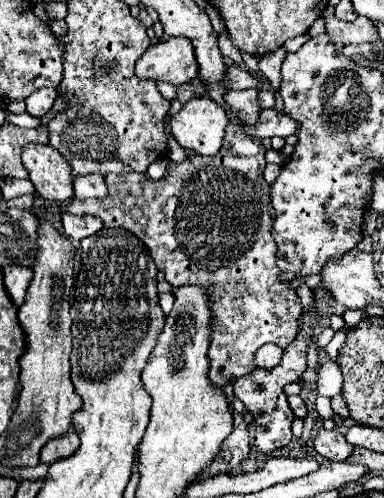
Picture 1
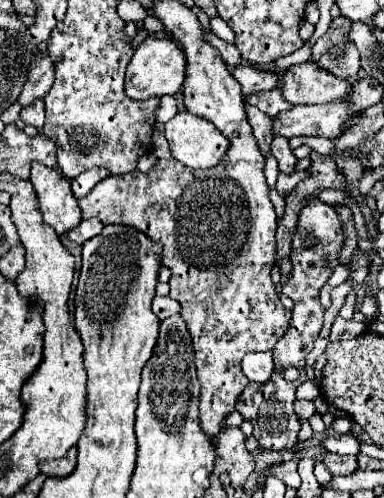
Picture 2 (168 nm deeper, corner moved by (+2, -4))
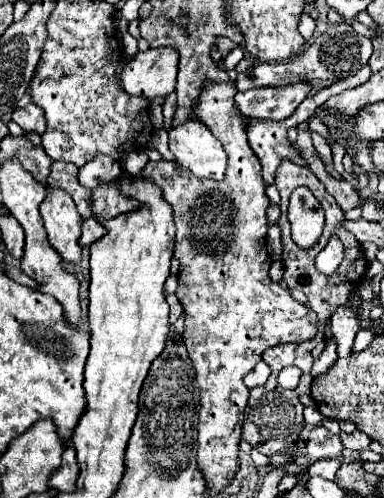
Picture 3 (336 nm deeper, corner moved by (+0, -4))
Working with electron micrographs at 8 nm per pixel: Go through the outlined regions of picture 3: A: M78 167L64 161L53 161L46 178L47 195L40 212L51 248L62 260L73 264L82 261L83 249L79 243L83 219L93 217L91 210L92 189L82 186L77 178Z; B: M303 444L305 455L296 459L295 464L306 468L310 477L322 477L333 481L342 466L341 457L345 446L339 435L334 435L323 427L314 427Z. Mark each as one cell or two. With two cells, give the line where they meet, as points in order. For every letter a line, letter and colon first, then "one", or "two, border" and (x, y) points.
A: two, border (47, 187), (64, 190), (75, 204), (77, 212), (83, 218)
B: two, border (337, 458), (320, 458), (316, 461), (311, 461), (305, 467)

